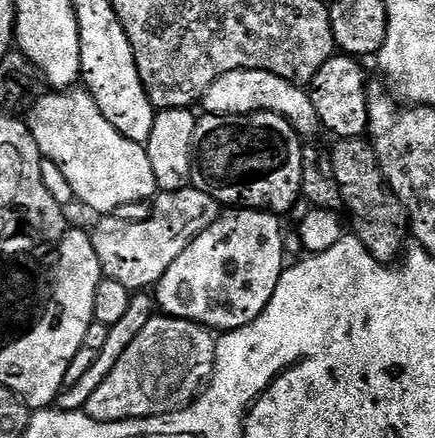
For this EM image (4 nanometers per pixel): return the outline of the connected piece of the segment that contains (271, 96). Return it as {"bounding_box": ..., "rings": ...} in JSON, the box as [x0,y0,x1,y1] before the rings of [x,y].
{"bounding_box":[201,69,320,139],"rings":[[[238,69],[221,75],[207,88],[201,102],[204,114],[216,113],[222,117],[244,117],[246,113],[276,113],[299,132],[300,138],[311,139],[315,132],[320,132],[317,107],[313,107],[310,92],[302,85],[281,79],[260,69]]]}

